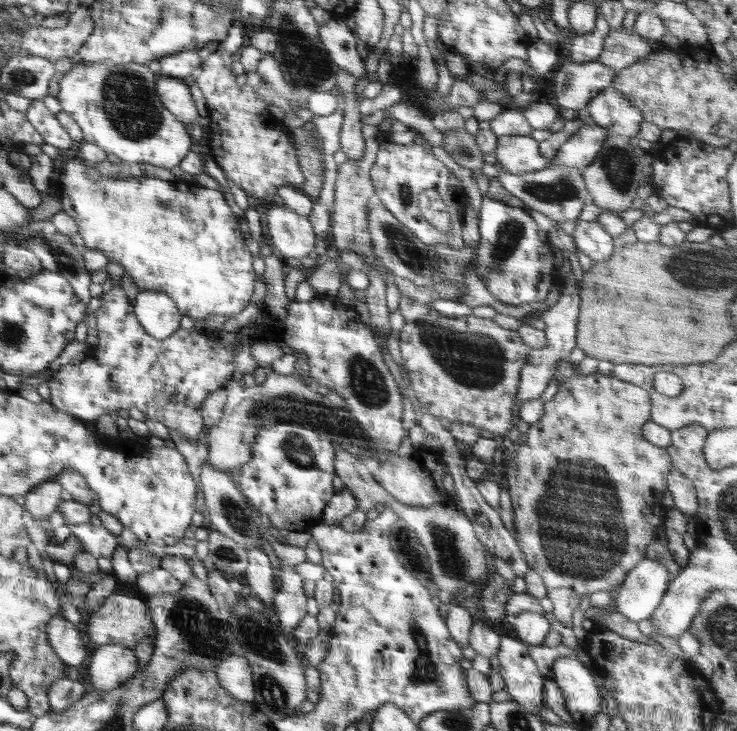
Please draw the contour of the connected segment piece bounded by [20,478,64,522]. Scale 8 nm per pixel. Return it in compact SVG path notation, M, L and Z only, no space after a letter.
M50 478L36 489L32 489L20 501L30 511L34 520L39 522L42 519L48 519L58 509L63 493L64 490L57 482L57 478Z

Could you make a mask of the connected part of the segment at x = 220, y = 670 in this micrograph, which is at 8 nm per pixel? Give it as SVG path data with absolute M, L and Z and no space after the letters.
M233 653L228 658L223 658L215 670L220 686L227 694L238 701L254 703L252 670L243 654Z

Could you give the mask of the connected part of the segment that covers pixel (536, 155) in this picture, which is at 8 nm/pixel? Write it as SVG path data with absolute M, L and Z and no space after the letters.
M530 135L501 136L494 150L501 172L524 173L542 169L550 163L539 150L539 142Z

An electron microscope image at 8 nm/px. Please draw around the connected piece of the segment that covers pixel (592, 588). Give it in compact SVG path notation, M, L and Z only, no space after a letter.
M596 371L584 377L572 376L570 378L566 378L559 384L558 391L556 392L556 394L554 394L554 396L550 400L544 403L544 414L542 415L542 417L540 417L540 420L529 426L530 429L524 436L523 441L520 442L520 448L518 448L518 453L516 454L516 456L514 456L513 459L508 460L508 472L505 473L505 479L506 482L508 482L507 490L508 494L510 495L510 499L512 499L512 507L514 507L513 524L517 536L516 543L518 543L518 547L520 547L520 551L524 553L524 558L526 559L526 563L528 563L528 566L530 566L530 569L536 571L536 573L540 575L540 578L542 578L542 580L544 581L544 586L548 591L546 596L548 596L548 598L550 598L553 603L553 610L551 613L564 626L568 626L568 628L572 629L572 614L574 610L576 610L576 608L579 608L581 596L584 594L598 593L600 591L610 591L613 589L614 586L621 585L621 583L625 580L625 576L630 573L630 570L633 570L635 566L646 557L646 546L650 542L652 542L653 530L659 525L663 525L664 523L665 515L668 511L668 509L663 506L662 501L663 493L667 489L667 481L665 480L665 478L668 477L668 474L673 470L673 465L671 464L671 457L666 451L666 448L655 446L654 444L651 444L650 442L647 442L644 439L642 433L642 426L643 424L646 424L646 421L651 420L651 408L651 400L646 390L640 388L639 386L636 386L635 384L624 382L623 380L620 380L620 378L616 378L611 374L605 375Z

